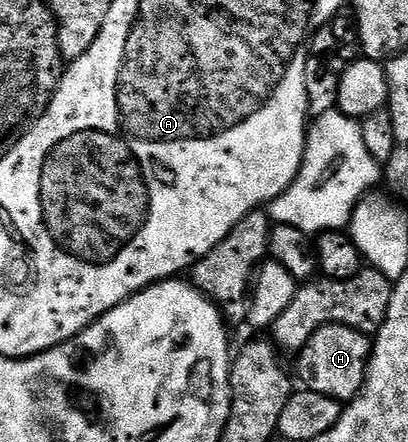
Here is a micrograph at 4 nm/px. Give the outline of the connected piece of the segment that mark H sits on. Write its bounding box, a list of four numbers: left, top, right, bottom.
[296,323,370,401]

